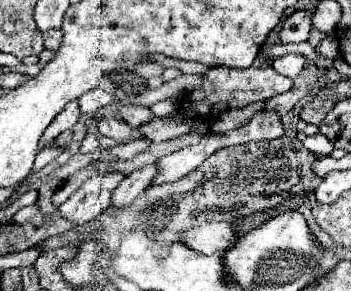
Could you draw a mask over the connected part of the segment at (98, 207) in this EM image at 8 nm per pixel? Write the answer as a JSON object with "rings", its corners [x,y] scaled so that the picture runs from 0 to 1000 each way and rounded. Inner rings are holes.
{"rings":[[[336,591],[262,605],[171,708],[177,742],[217,763],[222,777],[262,763],[285,729],[296,729],[313,708],[319,653],[342,625],[348,625],[348,598]]]}

